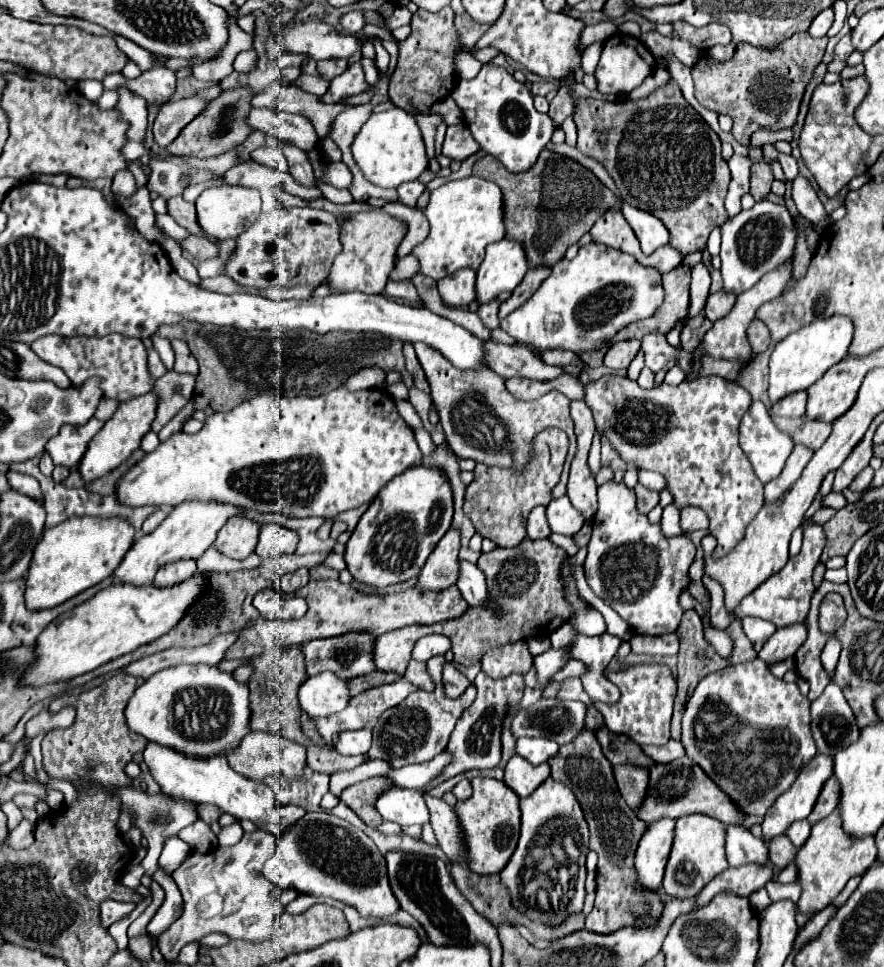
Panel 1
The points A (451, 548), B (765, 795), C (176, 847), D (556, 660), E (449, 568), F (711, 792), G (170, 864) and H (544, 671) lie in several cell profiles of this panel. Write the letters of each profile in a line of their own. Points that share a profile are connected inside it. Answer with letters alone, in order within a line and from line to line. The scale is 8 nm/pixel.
A E
B
C G
D H
F

